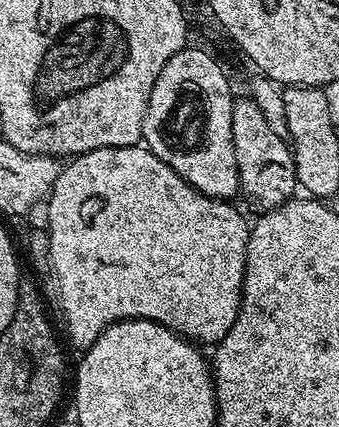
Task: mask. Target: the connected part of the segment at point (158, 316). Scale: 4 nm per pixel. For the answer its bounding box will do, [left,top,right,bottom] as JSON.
[46,146,249,349]

